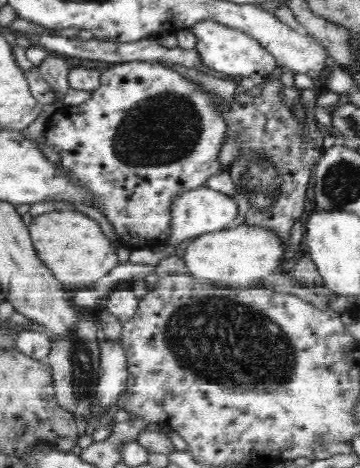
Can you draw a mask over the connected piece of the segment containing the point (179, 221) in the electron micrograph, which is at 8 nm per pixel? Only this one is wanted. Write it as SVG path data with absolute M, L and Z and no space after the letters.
M201 187L188 193L183 193L173 204L172 235L165 242L164 247L173 245L188 237L197 237L203 233L212 233L230 228L233 220L239 215L239 203L220 190L211 187Z

